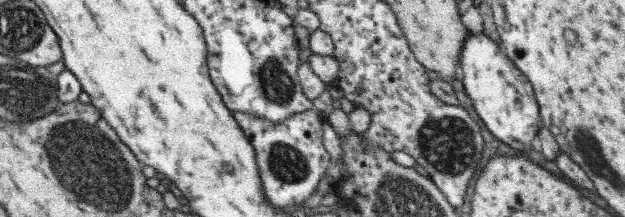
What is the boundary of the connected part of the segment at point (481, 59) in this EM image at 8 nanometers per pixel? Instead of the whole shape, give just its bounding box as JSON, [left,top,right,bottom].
[458,33,541,154]

